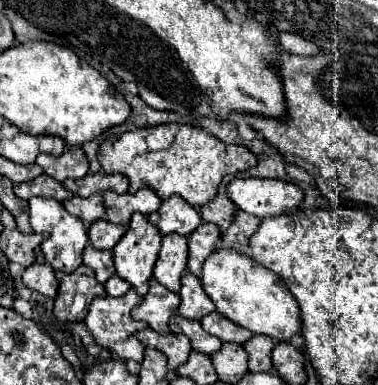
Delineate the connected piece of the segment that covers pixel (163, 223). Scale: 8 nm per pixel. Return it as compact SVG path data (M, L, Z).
M171 196L169 200L161 202L161 208L147 216L147 220L159 228L161 234L177 232L181 236L189 236L199 224L201 216L199 212L189 206L181 196Z

